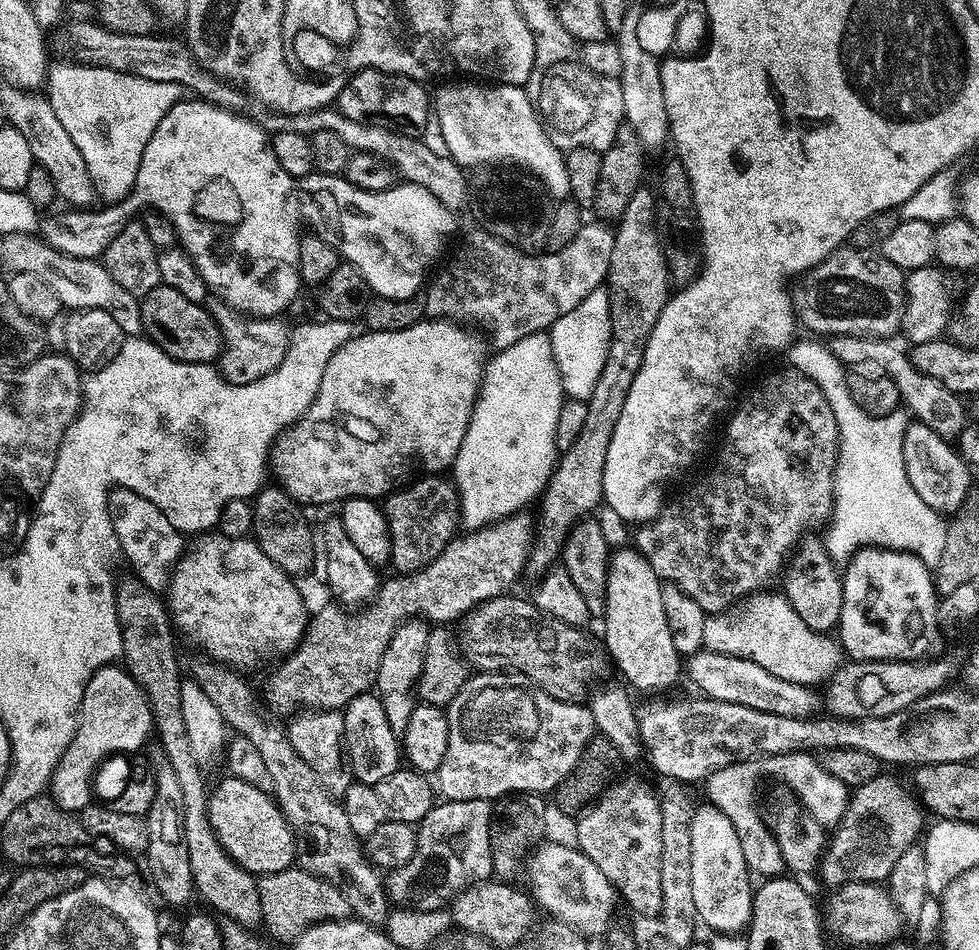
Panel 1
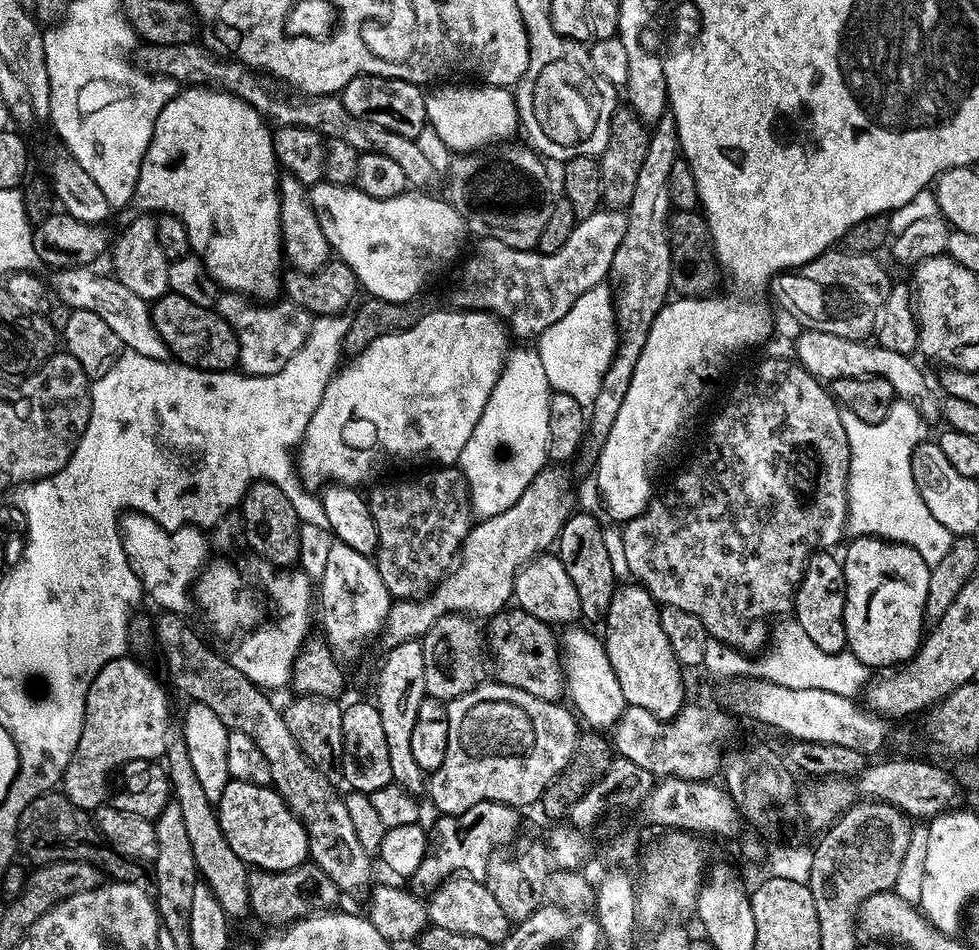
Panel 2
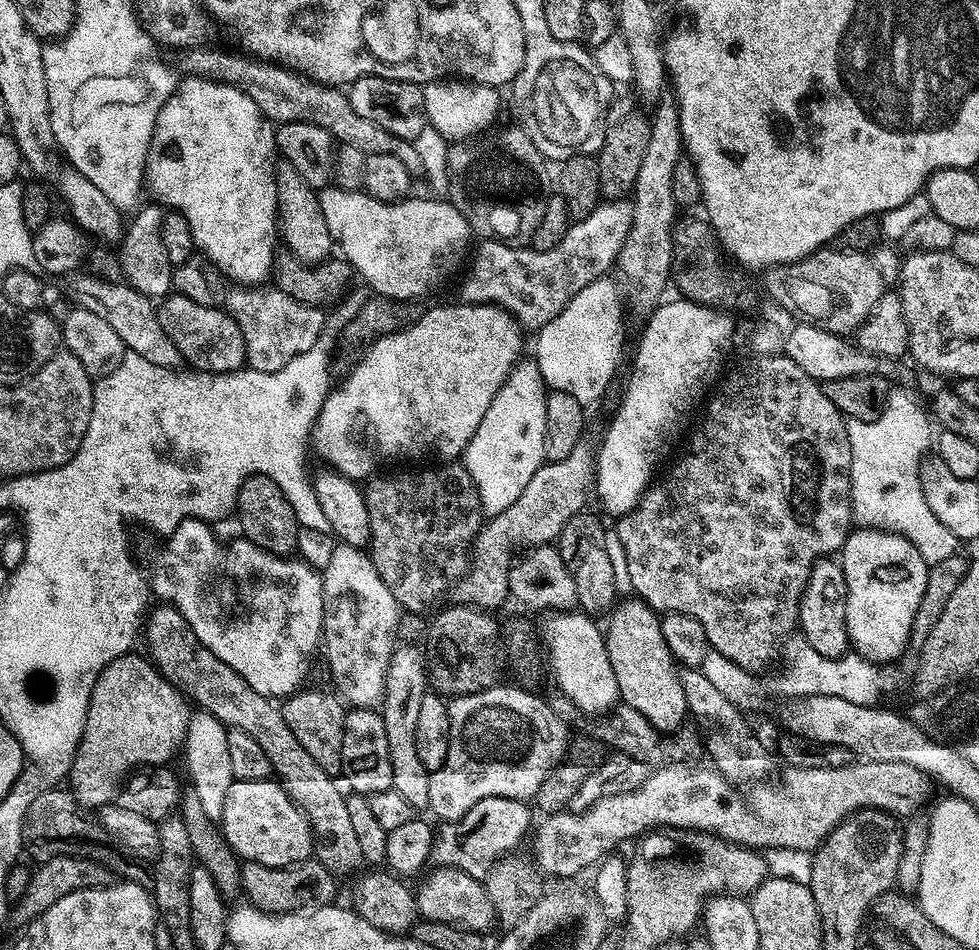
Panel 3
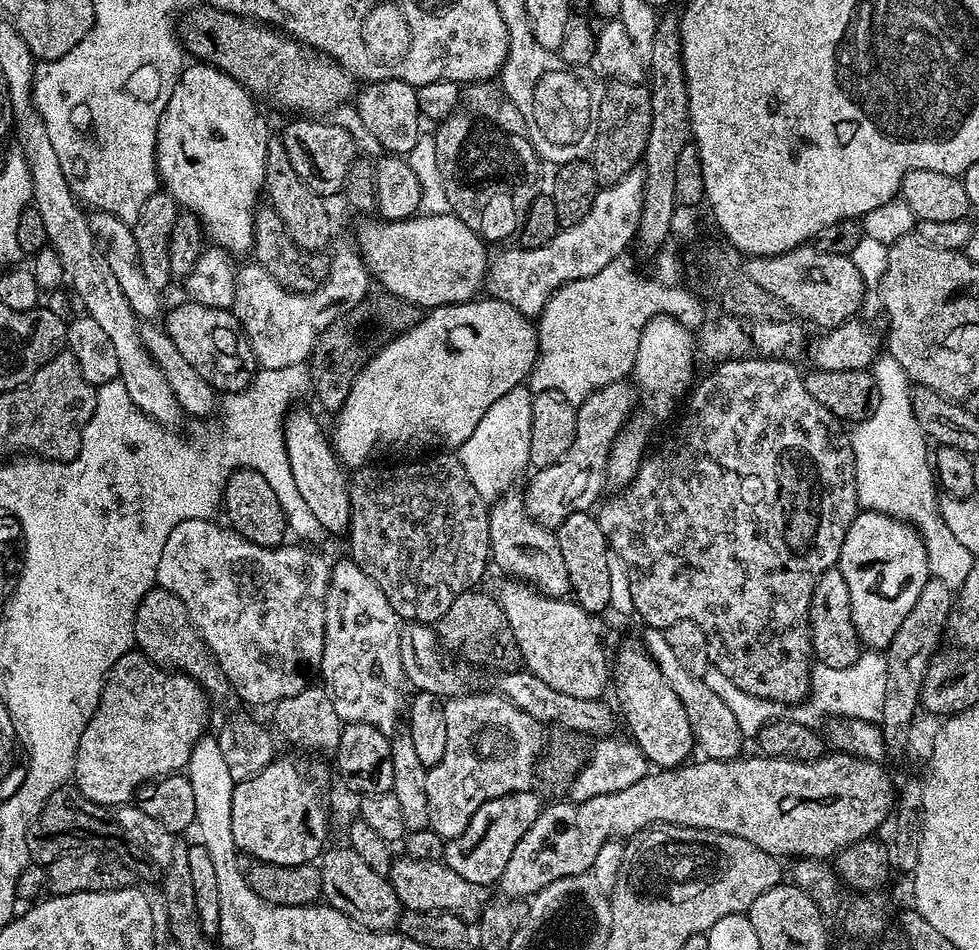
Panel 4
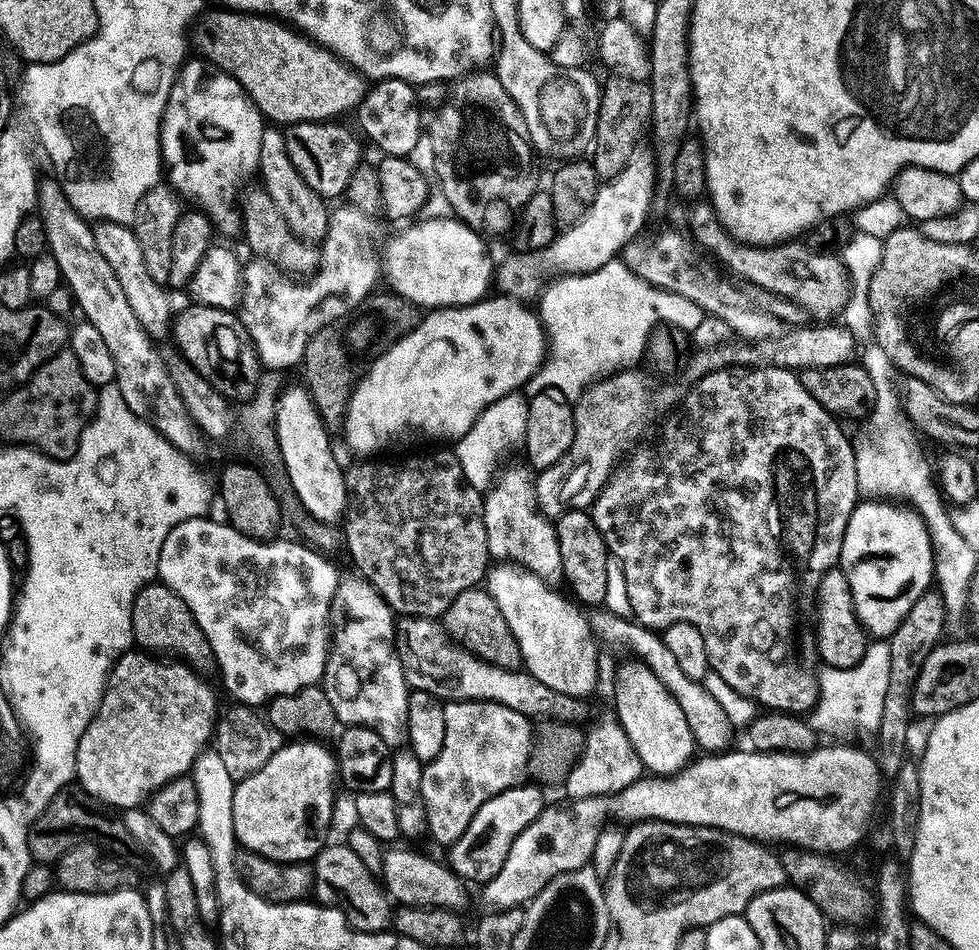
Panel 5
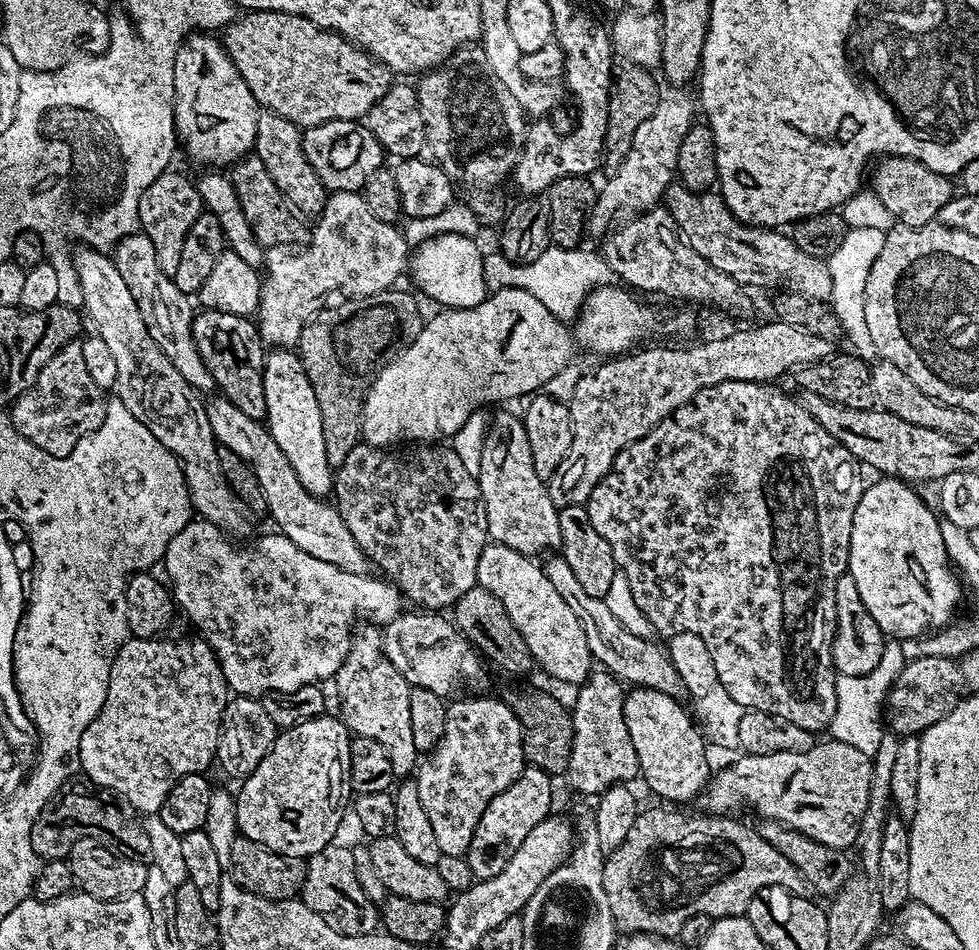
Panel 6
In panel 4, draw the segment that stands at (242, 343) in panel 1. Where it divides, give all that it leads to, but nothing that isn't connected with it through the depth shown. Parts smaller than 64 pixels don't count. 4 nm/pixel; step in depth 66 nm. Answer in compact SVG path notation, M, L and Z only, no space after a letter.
M330 260L328 279L313 292L291 292L266 274L264 267L249 262L236 274L234 302L231 311L242 326L260 368L281 368L305 363L312 355L316 339L342 314L354 310L369 295L370 273L367 264L356 264L356 272L348 276L340 268L340 260Z

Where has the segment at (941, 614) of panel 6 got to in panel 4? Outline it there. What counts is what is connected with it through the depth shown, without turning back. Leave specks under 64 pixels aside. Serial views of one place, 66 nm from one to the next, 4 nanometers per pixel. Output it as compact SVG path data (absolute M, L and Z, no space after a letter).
M857 511L850 530L846 530L838 567L850 590L850 610L861 645L886 649L930 577L928 555L919 532L893 516Z

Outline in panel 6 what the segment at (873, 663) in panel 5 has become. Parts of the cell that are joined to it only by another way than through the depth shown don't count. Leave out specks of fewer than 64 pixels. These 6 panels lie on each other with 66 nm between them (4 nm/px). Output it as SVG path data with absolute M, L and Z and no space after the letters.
M889 639L884 645L880 661L870 670L870 674L837 675L836 678L836 709L832 714L830 725L831 739L846 746L854 746L854 750L862 750L862 754L870 758L875 755L886 733L885 721L884 724L880 721L880 711L885 711L889 692L906 663L904 648L900 644L903 643L899 639Z

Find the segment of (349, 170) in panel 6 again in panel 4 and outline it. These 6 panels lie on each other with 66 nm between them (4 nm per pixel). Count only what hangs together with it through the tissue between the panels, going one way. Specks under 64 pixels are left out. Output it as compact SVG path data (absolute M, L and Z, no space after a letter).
M292 118L292 121L278 132L282 146L286 146L286 154L290 158L290 166L294 166L294 174L314 190L314 194L325 198L339 193L346 182L346 174L350 166L358 158L356 143L350 138L342 126L335 122L328 124L324 118Z

